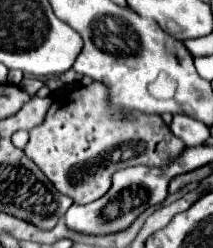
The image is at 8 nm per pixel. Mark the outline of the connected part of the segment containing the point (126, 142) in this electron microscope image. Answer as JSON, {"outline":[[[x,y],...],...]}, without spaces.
{"outline":[[[100,82],[82,86],[80,90],[70,92],[70,96],[58,96],[48,110],[46,120],[28,134],[30,140],[24,148],[28,158],[46,174],[58,192],[70,196],[76,204],[88,204],[102,198],[108,192],[116,170],[136,164],[164,166],[184,150],[184,142],[174,138],[170,126],[164,124],[158,114],[114,110],[110,106],[110,94]]]}

